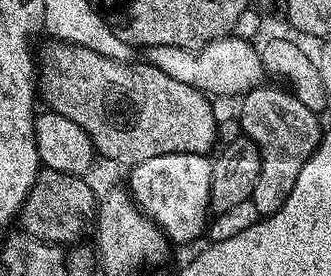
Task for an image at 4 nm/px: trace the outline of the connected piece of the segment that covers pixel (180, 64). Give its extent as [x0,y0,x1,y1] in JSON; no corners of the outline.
[145,35,265,97]

